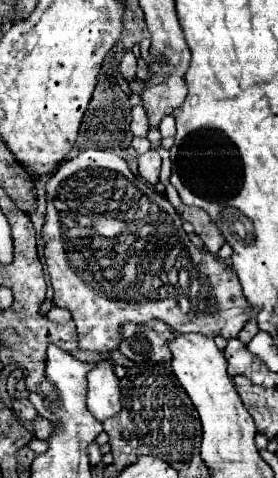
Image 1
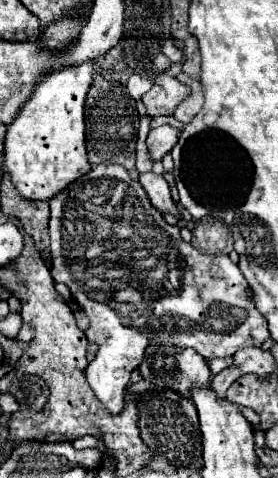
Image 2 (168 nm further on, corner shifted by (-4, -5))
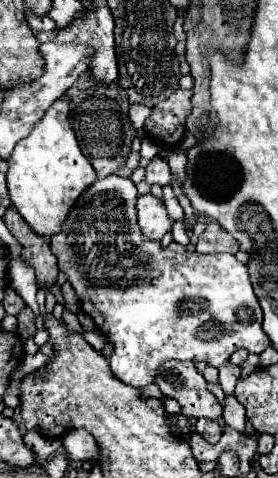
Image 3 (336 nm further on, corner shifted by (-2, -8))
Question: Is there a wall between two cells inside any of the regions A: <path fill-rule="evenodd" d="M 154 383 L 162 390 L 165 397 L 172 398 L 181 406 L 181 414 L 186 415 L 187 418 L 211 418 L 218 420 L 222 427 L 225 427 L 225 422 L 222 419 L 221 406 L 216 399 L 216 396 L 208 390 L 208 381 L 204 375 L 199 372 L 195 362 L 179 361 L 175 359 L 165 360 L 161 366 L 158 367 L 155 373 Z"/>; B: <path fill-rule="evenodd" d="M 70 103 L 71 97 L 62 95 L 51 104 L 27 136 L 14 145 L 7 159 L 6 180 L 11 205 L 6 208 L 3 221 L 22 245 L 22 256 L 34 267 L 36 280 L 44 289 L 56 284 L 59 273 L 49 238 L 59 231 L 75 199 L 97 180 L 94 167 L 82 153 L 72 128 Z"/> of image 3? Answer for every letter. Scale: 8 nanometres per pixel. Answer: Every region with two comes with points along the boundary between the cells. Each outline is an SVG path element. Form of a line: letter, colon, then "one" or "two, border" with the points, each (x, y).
A: one
B: two, border (11, 204), (37, 233), (48, 239)

